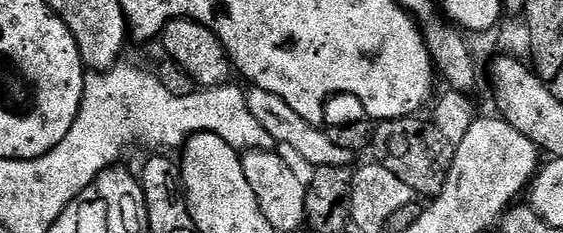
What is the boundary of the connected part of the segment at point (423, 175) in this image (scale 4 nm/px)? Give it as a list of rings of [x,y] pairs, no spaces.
[[[422,118],[381,121],[372,132],[372,152],[378,155],[375,156],[377,163],[392,170],[392,174],[419,197],[433,198],[442,193],[446,184],[450,164],[454,161],[455,145],[450,144],[436,123],[425,124],[418,119]]]

